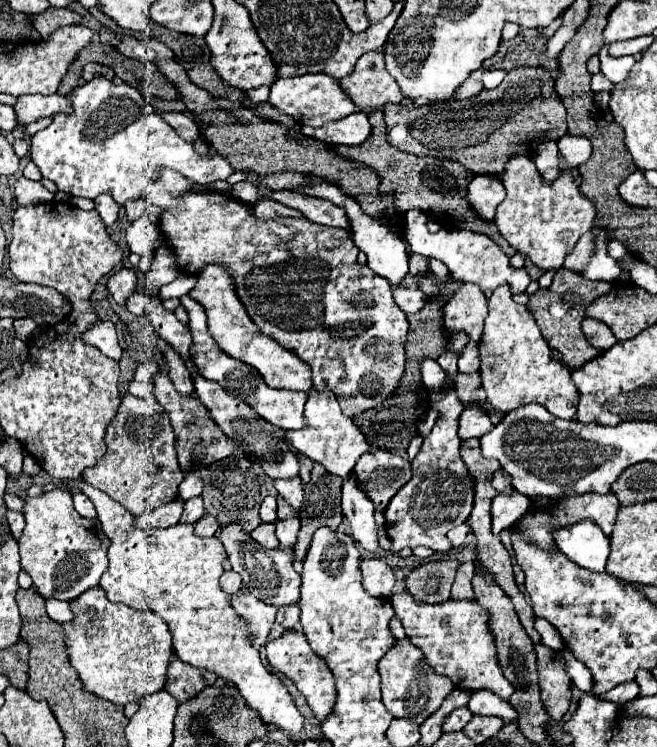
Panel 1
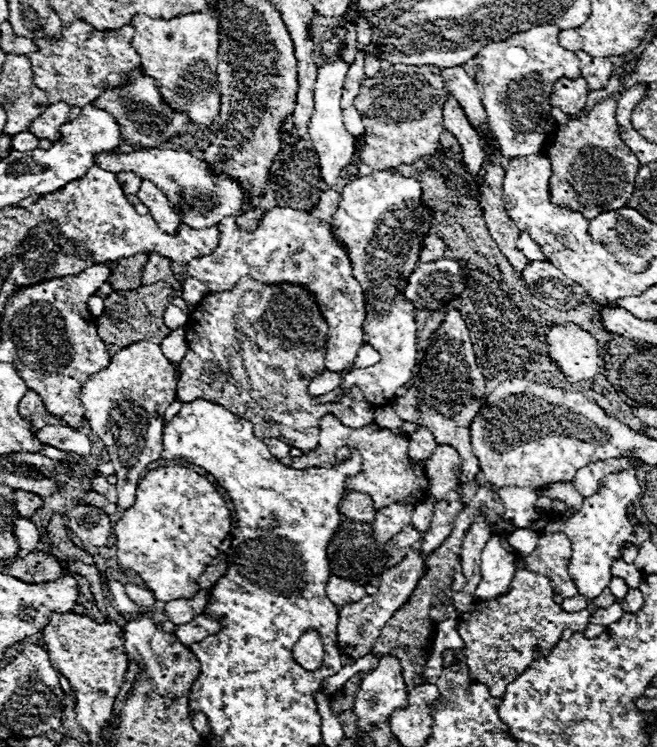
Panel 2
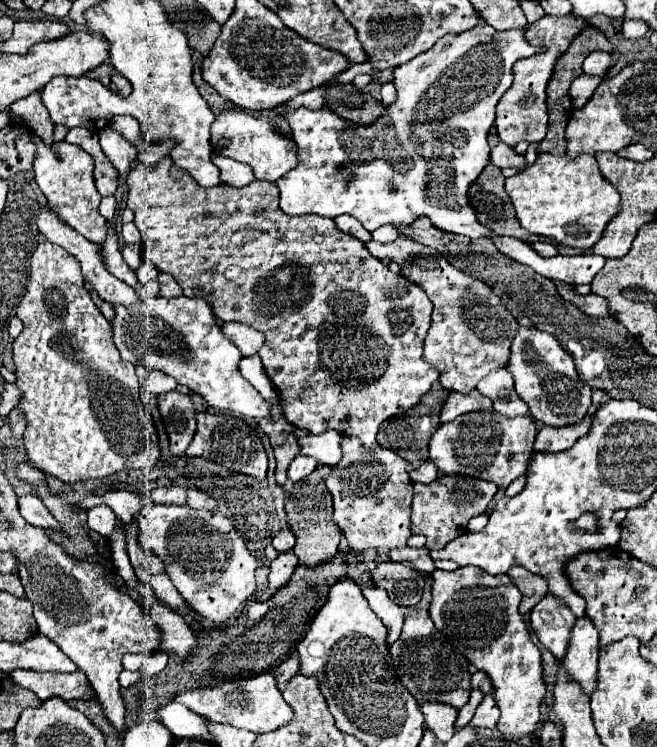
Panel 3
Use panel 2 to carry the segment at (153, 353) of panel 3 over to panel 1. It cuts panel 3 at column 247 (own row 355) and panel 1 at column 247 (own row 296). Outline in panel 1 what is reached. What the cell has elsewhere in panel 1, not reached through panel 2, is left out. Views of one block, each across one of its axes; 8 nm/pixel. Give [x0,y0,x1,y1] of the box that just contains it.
[180,296,308,430]

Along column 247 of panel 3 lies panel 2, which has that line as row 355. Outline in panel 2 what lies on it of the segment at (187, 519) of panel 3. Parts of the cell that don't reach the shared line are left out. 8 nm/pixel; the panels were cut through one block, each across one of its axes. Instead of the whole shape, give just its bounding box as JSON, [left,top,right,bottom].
[546,324,600,382]

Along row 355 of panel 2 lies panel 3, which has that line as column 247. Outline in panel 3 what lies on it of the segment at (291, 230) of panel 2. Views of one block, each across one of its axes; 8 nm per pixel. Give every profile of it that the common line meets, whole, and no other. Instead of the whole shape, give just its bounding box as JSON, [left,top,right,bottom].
[222,322,264,356]

